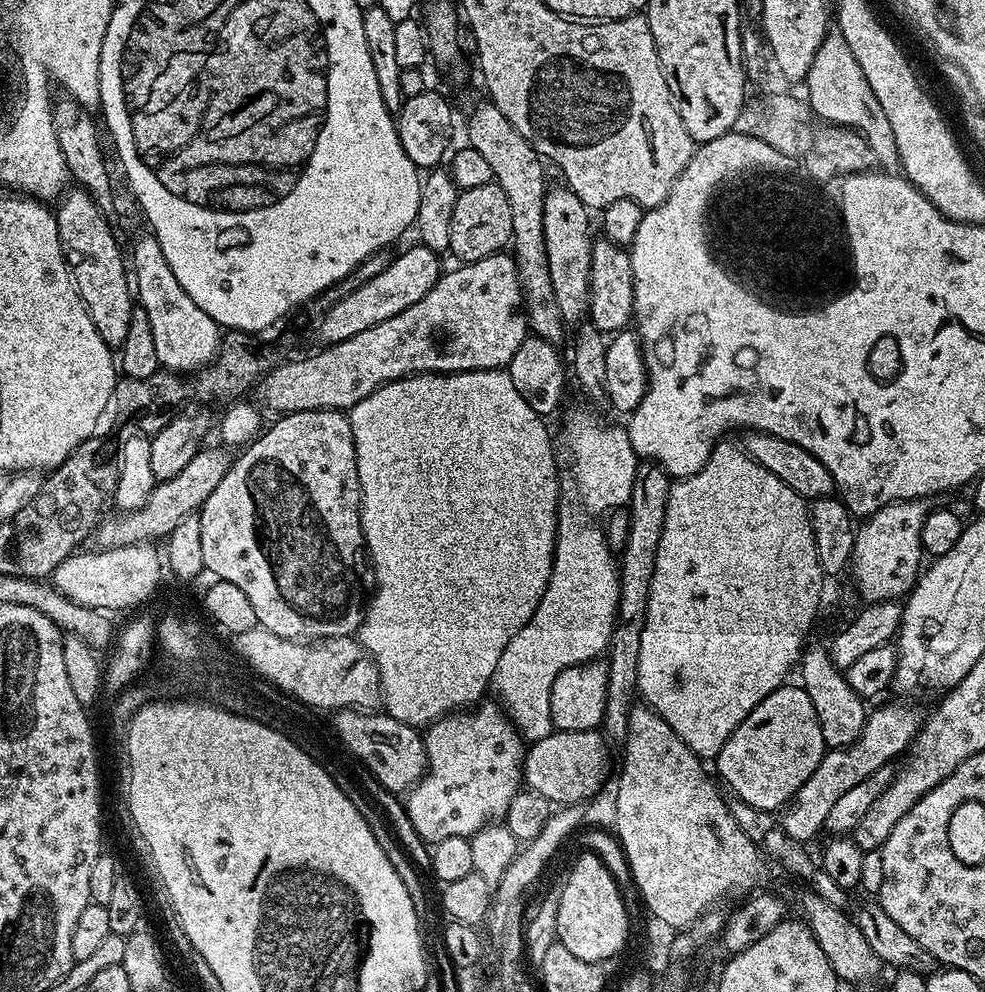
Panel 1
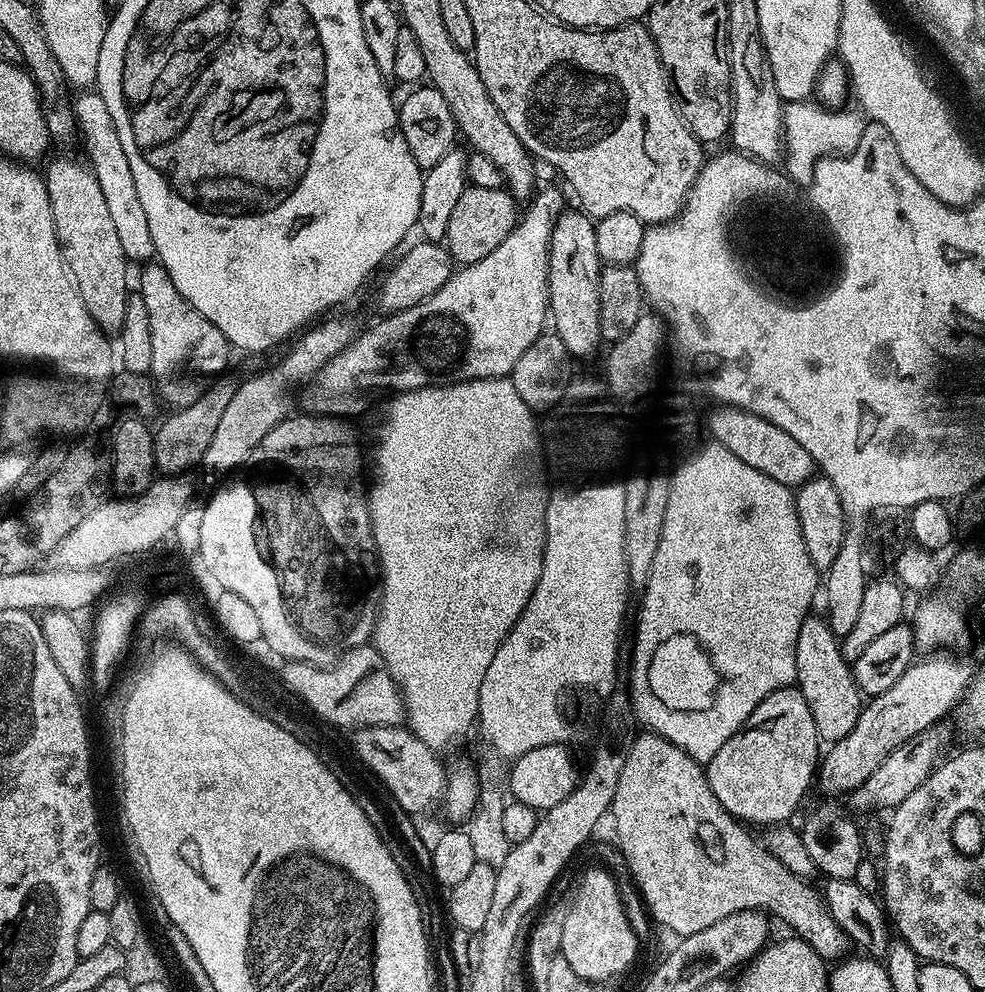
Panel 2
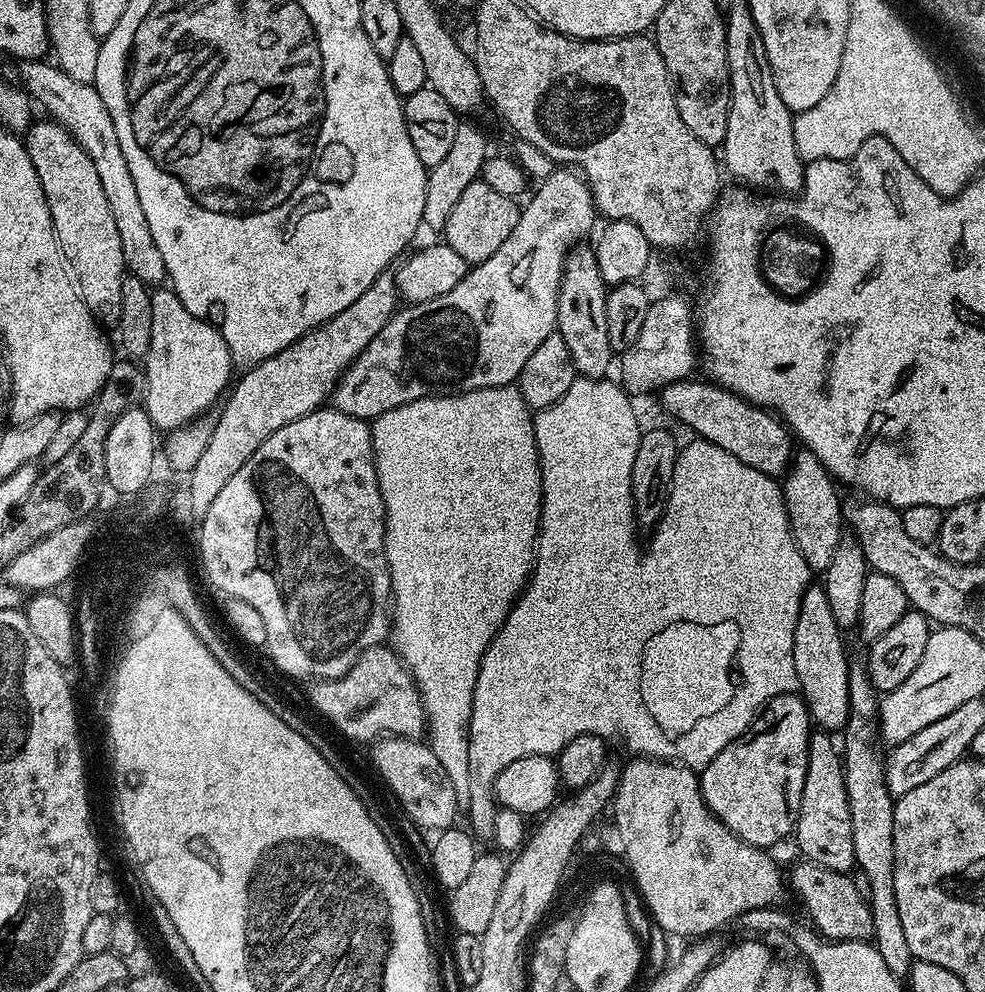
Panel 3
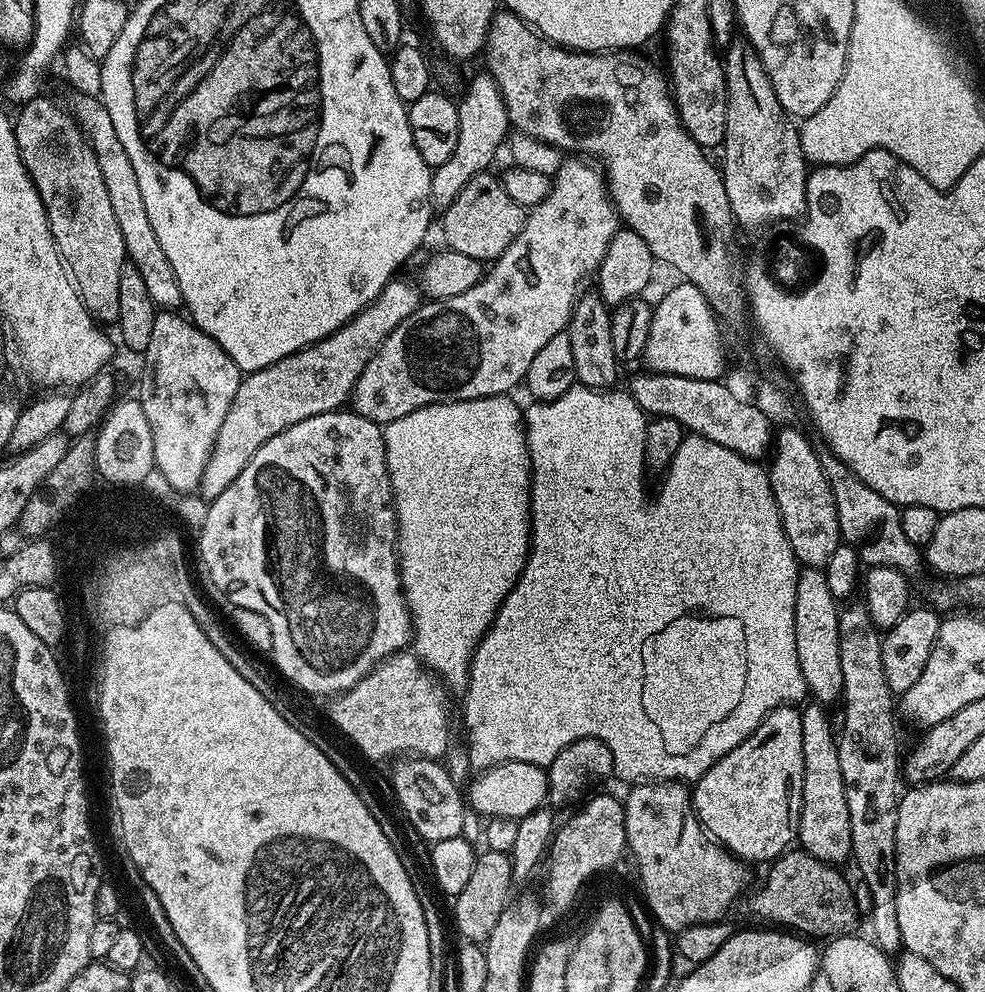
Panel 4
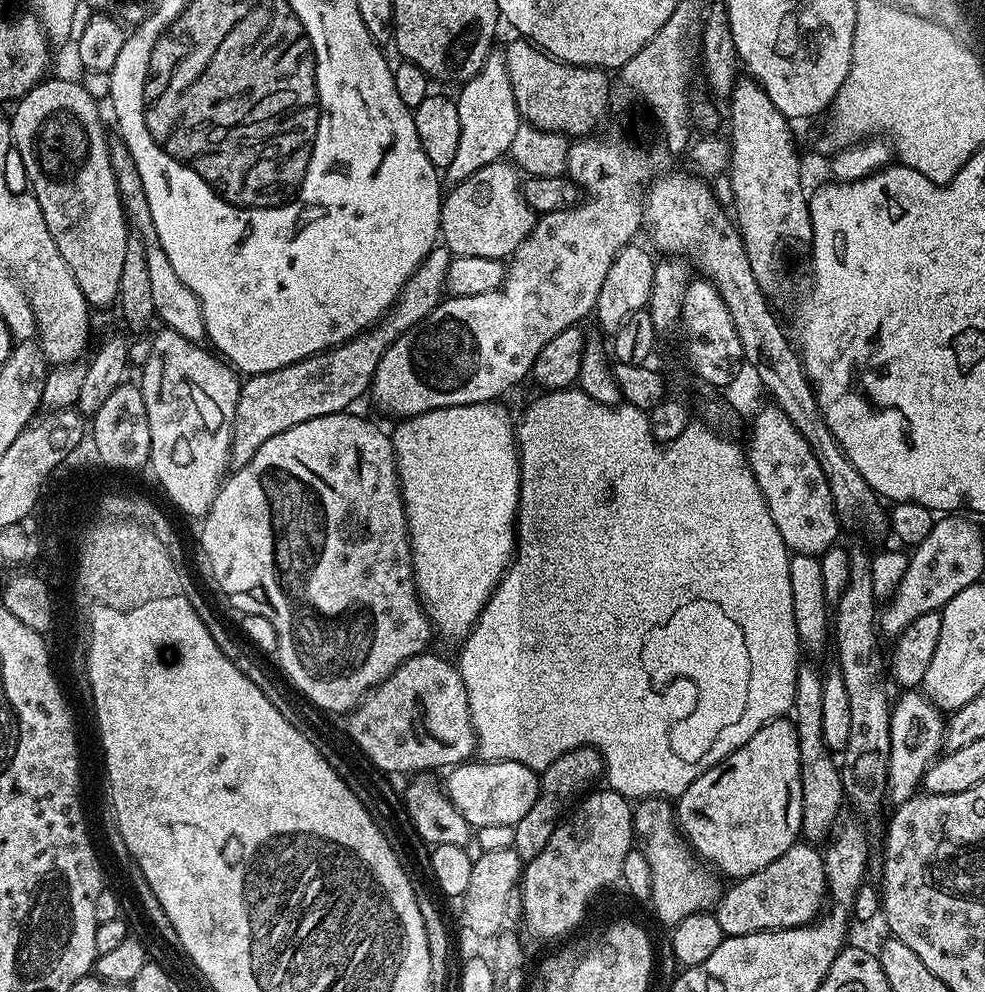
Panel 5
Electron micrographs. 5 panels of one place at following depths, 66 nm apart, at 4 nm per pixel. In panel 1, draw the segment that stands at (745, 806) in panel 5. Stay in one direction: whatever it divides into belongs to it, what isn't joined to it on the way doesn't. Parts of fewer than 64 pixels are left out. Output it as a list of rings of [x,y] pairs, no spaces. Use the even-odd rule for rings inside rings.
[[[803,686],[788,687],[775,688],[765,700],[758,702],[755,710],[732,731],[730,738],[726,738],[714,756],[716,768],[720,771],[719,779],[724,779],[732,787],[731,795],[763,812],[775,813],[783,809],[795,797],[802,782],[806,782],[806,778],[818,770],[818,762],[822,762],[826,751],[822,726],[818,726],[818,714],[814,714],[814,702],[810,702],[810,694],[806,694]]]

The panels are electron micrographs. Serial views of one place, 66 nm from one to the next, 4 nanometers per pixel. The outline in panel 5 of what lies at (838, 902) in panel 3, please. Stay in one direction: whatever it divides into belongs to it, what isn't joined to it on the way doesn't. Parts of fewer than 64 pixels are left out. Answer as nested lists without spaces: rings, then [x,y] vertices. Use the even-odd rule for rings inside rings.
[[[808,842],[792,844],[790,850],[786,850],[782,858],[774,858],[770,866],[762,866],[762,870],[729,884],[732,885],[723,889],[714,909],[725,936],[774,932],[778,928],[811,924],[825,911],[830,896],[821,849]]]

